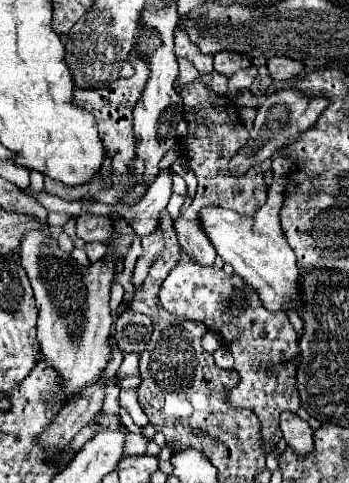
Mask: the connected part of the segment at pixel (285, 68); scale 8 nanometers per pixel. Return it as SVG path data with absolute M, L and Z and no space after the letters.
M273 56L267 62L267 68L275 80L289 80L299 76L305 70L305 64L287 56Z

